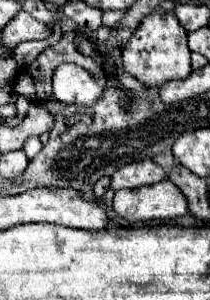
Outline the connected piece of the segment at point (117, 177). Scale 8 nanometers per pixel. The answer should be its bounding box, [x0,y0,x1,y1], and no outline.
[111,160,165,190]

